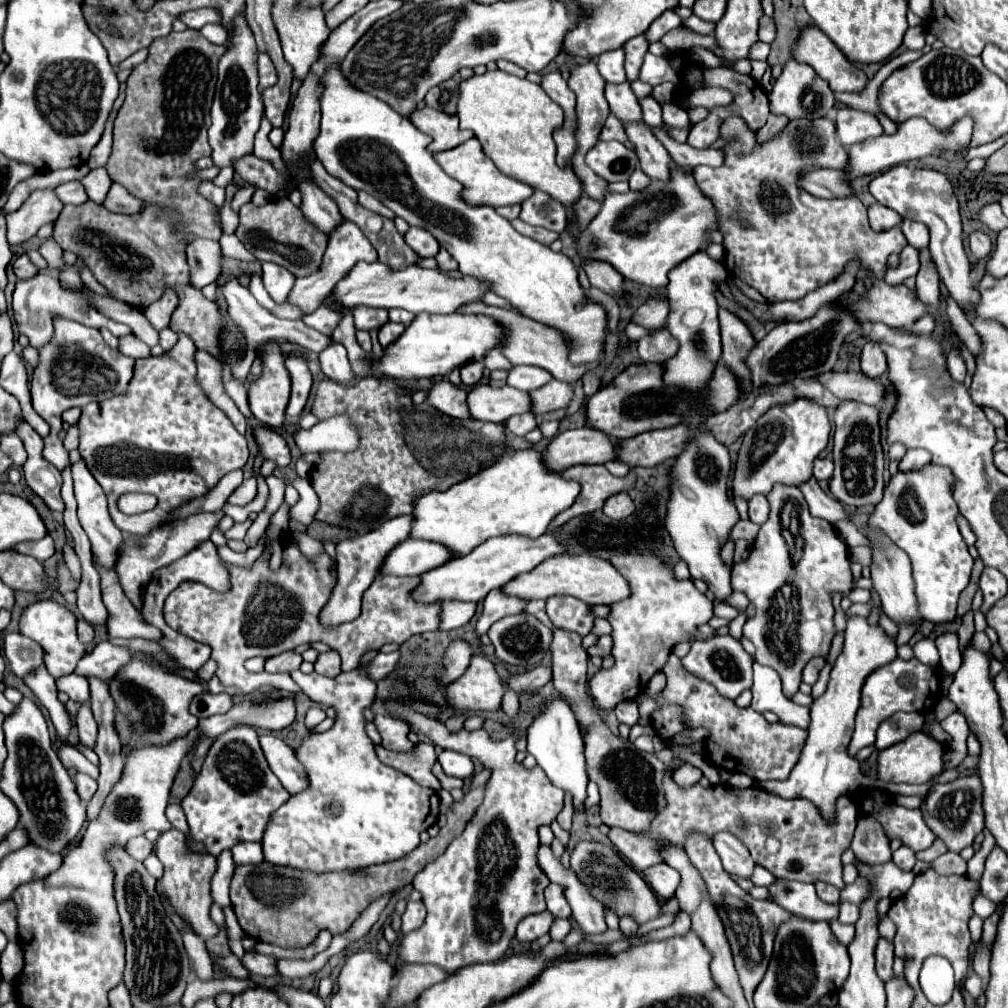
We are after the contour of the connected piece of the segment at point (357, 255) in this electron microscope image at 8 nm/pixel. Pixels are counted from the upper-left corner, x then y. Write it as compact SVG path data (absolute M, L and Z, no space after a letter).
M343 221L339 229L333 231L333 235L329 237L329 245L327 245L327 251L323 255L323 261L321 261L321 269L309 277L301 277L295 281L289 297L287 297L287 303L291 305L297 305L303 315L309 315L313 313L319 305L323 305L325 297L331 293L331 289L335 287L337 281L341 281L347 271L357 263L357 261L367 261L367 263L373 263L377 261L377 251L375 247L369 243L369 239L361 233L361 229L351 223L351 221Z

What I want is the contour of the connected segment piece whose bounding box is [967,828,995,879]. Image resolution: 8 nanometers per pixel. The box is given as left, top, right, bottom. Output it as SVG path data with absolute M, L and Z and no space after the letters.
M984 828L983 835L984 841L981 849L979 849L979 851L973 855L973 859L967 863L967 875L969 875L971 879L979 879L979 877L981 877L981 873L983 873L983 863L985 863L989 851L991 851L993 845L995 845L993 835L991 835L989 829Z

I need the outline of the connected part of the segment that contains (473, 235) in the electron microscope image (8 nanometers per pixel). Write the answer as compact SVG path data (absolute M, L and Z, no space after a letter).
M337 65L325 73L323 81L325 91L321 95L321 131L317 135L317 141L313 141L313 151L323 161L325 169L349 187L363 189L375 195L383 205L387 205L395 215L403 217L409 225L423 227L431 235L435 235L439 245L445 247L459 263L459 271L463 275L485 277L485 281L493 281L493 293L507 299L519 315L561 329L561 333L569 333L569 341L573 341L573 353L569 353L569 361L573 361L573 365L587 365L591 361L599 361L607 337L607 311L595 301L577 307L577 301L585 301L585 293L579 285L573 261L563 253L555 253L549 247L537 243L535 239L529 239L515 231L511 223L505 217L497 215L493 207L469 207L461 199L459 181L445 175L433 155L427 151L431 137L421 133L409 119L395 113L377 97L357 91L349 81L345 81Z

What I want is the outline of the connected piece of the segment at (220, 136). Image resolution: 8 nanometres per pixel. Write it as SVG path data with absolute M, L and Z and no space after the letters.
M241 15L233 21L233 37L227 45L227 51L219 59L219 79L215 87L213 107L211 107L211 127L209 127L209 143L211 143L211 159L215 167L231 165L233 159L243 157L253 151L253 137L259 129L263 117L263 99L257 77L257 57L259 49L255 47L253 33L247 27L247 19Z

